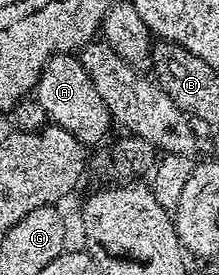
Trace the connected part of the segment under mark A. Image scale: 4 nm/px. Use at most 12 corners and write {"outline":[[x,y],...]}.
{"outline":[[75,55],[51,56],[34,99],[73,141],[114,128]]}

